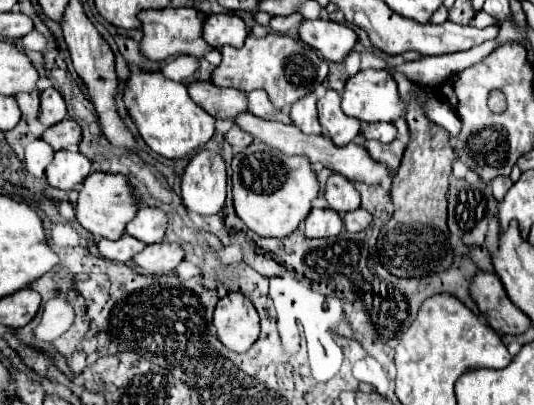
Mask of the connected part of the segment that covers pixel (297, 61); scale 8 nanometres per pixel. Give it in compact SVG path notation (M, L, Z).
M267 34L265 38L249 36L243 48L223 46L221 54L223 62L213 72L215 86L241 88L243 92L263 88L271 102L281 110L295 104L299 98L303 98L303 94L313 92L315 84L321 84L327 78L327 62L319 58L317 50L285 34Z

